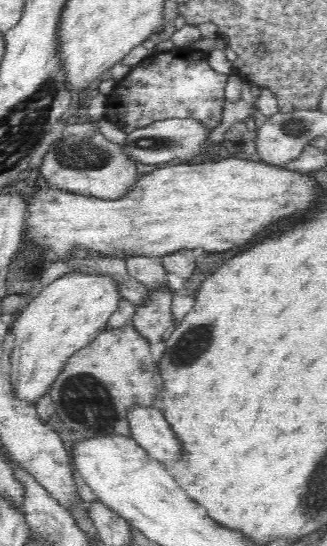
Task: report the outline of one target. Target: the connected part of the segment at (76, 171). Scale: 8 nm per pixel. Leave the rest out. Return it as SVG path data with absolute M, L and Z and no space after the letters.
M95 122L67 126L56 142L57 150L49 148L42 153L44 159L40 167L41 176L51 189L115 200L131 192L132 186L140 180L134 162L121 152L121 145L109 141Z

